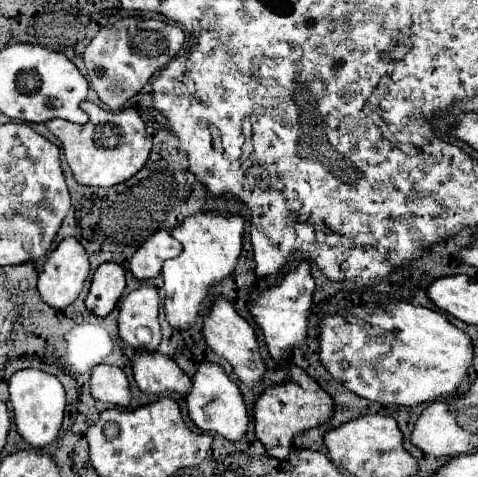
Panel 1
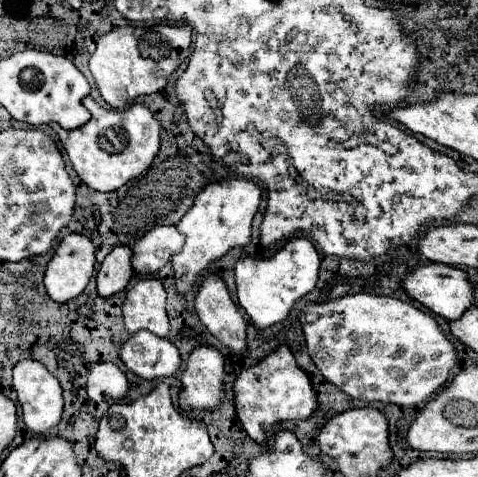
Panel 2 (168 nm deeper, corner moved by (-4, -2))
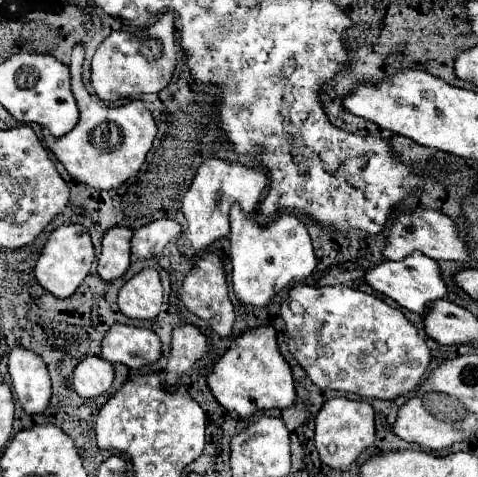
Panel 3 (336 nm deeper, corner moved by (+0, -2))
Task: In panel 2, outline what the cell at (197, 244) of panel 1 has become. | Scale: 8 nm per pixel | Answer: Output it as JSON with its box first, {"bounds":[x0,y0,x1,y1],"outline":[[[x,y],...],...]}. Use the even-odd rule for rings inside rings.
{"bounds":[172,177,262,293],"outline":[[[226,177],[214,183],[208,183],[206,189],[198,191],[194,205],[180,219],[176,229],[186,235],[184,247],[178,255],[174,255],[172,265],[176,273],[176,289],[180,293],[188,293],[198,275],[208,269],[210,263],[226,255],[234,247],[244,247],[250,243],[250,229],[254,213],[262,201],[262,189],[258,183],[242,179],[242,177]]]}

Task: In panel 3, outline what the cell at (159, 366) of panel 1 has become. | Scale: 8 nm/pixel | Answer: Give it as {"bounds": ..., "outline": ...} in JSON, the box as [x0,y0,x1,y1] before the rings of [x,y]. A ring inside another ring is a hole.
{"bounds":[100,325,162,369],"outline":[[[116,325],[106,333],[102,341],[100,357],[110,363],[122,363],[130,369],[140,369],[144,365],[152,365],[162,355],[160,337],[136,325]]]}

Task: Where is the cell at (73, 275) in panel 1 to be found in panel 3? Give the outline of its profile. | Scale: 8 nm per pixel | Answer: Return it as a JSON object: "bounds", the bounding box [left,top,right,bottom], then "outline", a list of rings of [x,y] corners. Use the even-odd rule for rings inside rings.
{"bounds":[34,225,94,299],"outline":[[[64,225],[64,227],[58,227],[48,237],[48,241],[40,253],[40,259],[34,267],[34,273],[36,273],[38,283],[46,291],[50,291],[58,299],[66,299],[86,279],[92,261],[94,261],[94,247],[90,241],[90,233],[82,225]]]}

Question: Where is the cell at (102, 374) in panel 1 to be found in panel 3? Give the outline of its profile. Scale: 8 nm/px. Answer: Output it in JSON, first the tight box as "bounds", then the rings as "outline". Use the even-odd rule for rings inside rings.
{"bounds":[74,357,114,399],"outline":[[[86,357],[74,369],[74,389],[80,397],[94,399],[112,387],[114,381],[114,367],[110,361],[100,357]]]}

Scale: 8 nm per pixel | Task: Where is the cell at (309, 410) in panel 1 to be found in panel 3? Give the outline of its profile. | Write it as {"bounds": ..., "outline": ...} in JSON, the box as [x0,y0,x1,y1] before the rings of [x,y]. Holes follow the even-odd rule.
{"bounds":[208,327,296,419],"outline":[[[258,327],[240,335],[208,373],[208,387],[234,419],[250,419],[258,411],[288,409],[296,403],[292,369],[278,349],[274,327]]]}

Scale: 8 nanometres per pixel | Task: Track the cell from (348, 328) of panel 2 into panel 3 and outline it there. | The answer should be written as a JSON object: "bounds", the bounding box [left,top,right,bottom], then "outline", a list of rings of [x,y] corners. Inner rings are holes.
{"bounds":[280,285,432,401],"outline":[[[296,285],[288,293],[288,301],[282,301],[280,313],[288,329],[290,353],[304,367],[312,383],[324,391],[336,389],[360,397],[390,401],[400,395],[408,395],[416,391],[422,383],[422,377],[428,373],[432,361],[432,349],[420,337],[418,327],[410,323],[400,309],[390,307],[388,303],[384,303],[382,299],[370,293],[362,293],[346,285],[336,285],[336,287]]]}

